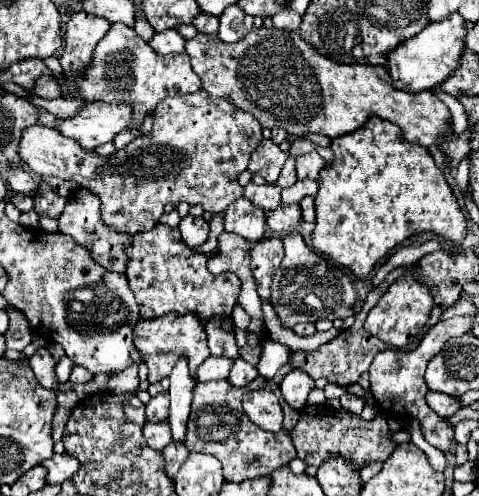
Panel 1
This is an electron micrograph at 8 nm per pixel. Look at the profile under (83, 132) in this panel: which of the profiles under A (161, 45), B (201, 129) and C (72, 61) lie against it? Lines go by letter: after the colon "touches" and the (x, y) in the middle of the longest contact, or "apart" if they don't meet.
A: apart
B: touches (74, 139)
C: apart

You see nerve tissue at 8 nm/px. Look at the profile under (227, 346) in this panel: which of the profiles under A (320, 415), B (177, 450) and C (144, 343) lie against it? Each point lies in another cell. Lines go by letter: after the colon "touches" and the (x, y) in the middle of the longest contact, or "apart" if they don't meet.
A: apart
B: apart
C: touches (207, 339)

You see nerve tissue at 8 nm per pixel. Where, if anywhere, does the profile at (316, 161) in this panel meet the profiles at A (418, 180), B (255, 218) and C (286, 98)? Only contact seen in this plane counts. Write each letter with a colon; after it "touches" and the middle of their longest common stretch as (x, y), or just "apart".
A: touches (320, 172)
B: apart
C: apart

